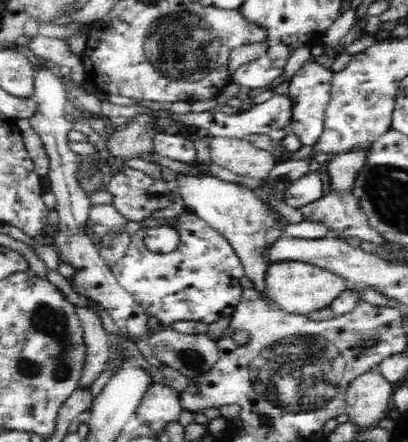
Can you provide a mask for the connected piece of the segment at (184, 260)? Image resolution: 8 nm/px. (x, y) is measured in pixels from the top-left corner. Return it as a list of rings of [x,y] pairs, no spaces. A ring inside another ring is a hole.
[[[193,212],[180,213],[172,229],[179,234],[175,251],[155,253],[145,245],[147,228],[141,226],[133,233],[124,256],[111,267],[114,276],[143,306],[147,317],[155,316],[165,326],[191,320],[209,324],[221,317],[229,317],[244,290],[240,279],[245,272],[235,250]]]

